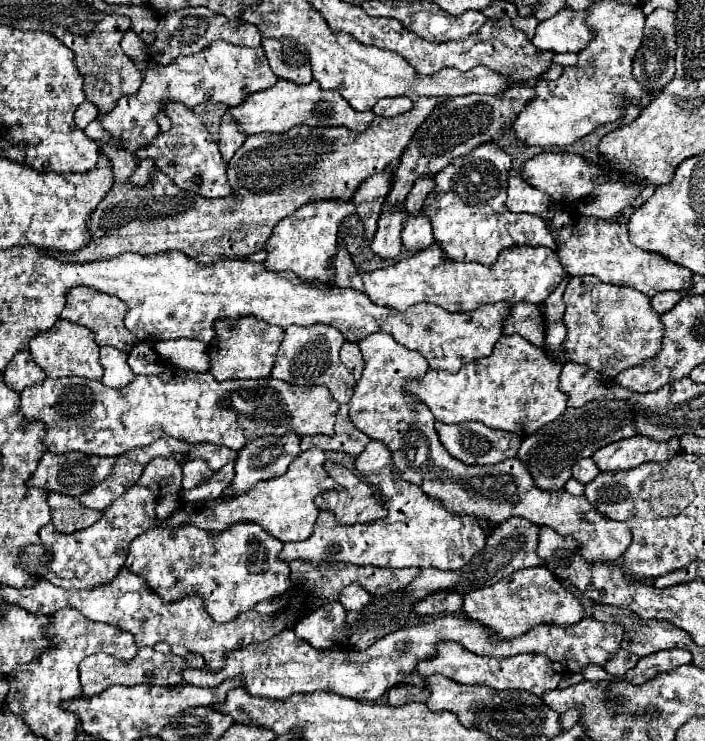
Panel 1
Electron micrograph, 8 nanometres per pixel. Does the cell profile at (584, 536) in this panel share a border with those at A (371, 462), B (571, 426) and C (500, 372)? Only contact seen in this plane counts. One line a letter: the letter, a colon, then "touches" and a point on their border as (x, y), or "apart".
A: touches (418, 485)
B: touches (532, 477)
C: touches (415, 398)

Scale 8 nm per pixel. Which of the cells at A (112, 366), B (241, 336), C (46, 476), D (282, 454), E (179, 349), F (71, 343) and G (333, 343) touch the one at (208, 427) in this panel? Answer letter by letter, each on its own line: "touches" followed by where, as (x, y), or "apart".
A: touches (117, 387)
B: touches (235, 378)
C: touches (81, 453)
D: touches (269, 434)
E: touches (188, 370)
F: touches (74, 376)
G: touches (307, 386)

